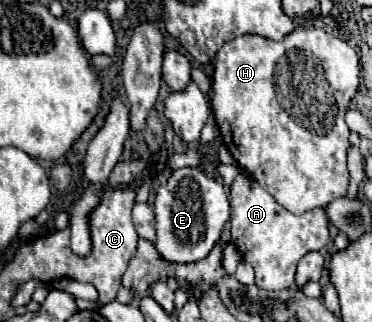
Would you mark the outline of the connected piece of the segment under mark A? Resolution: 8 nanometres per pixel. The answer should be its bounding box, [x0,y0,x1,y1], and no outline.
[231,175,329,291]

